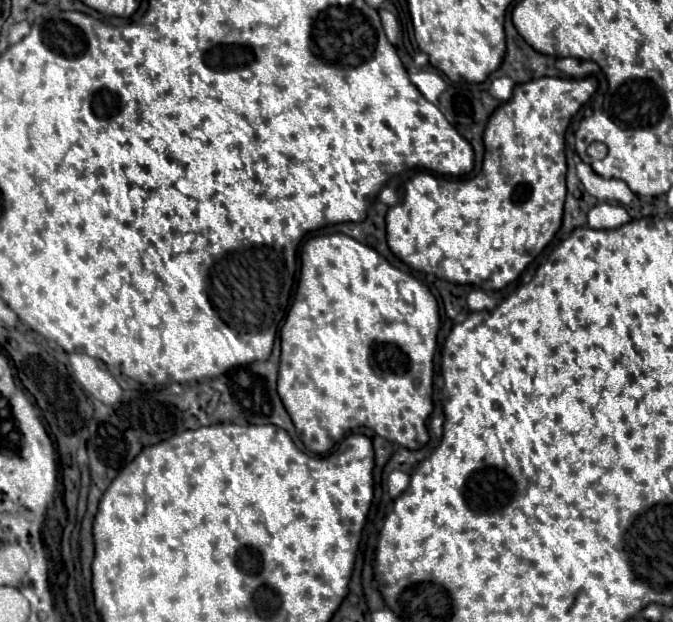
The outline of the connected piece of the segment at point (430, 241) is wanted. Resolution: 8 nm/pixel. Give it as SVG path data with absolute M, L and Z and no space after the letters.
M540 77L514 87L514 97L500 105L488 119L484 131L484 165L476 177L448 179L418 173L406 183L400 203L386 213L386 235L390 251L416 271L432 273L458 285L474 285L484 291L500 291L544 251L562 225L566 197L566 153L564 133L570 119L592 97L598 83L594 77Z

